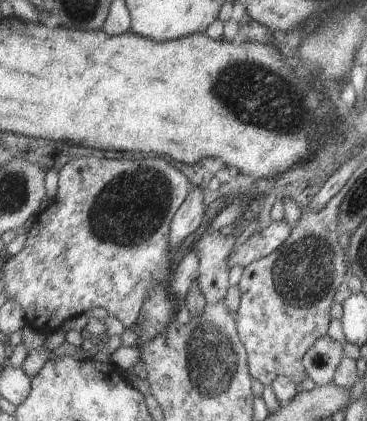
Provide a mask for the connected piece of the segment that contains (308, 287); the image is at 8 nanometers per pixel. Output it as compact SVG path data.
M342 192L330 198L324 208L306 208L284 243L266 257L243 268L239 281L240 303L234 312L234 326L244 346L248 374L263 386L284 376L294 385L306 378L303 357L306 350L326 335L330 303L336 288L349 275L345 254L338 244L336 214Z

